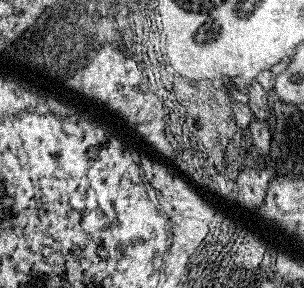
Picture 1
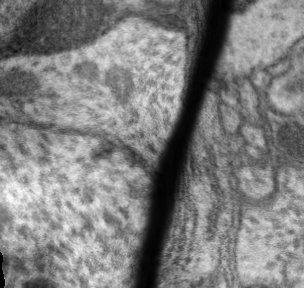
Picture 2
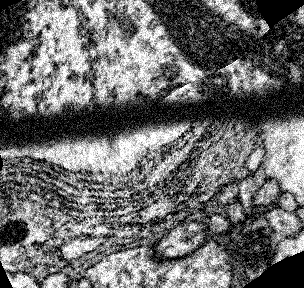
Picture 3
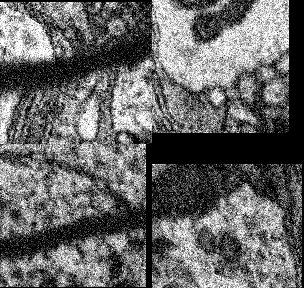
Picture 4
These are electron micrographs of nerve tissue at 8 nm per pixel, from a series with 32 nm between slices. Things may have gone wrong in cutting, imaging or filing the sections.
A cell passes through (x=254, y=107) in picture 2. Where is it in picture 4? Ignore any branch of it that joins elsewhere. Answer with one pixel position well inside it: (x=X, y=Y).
(x=248, y=86)

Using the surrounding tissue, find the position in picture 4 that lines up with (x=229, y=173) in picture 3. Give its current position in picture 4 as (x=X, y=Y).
(x=214, y=123)

